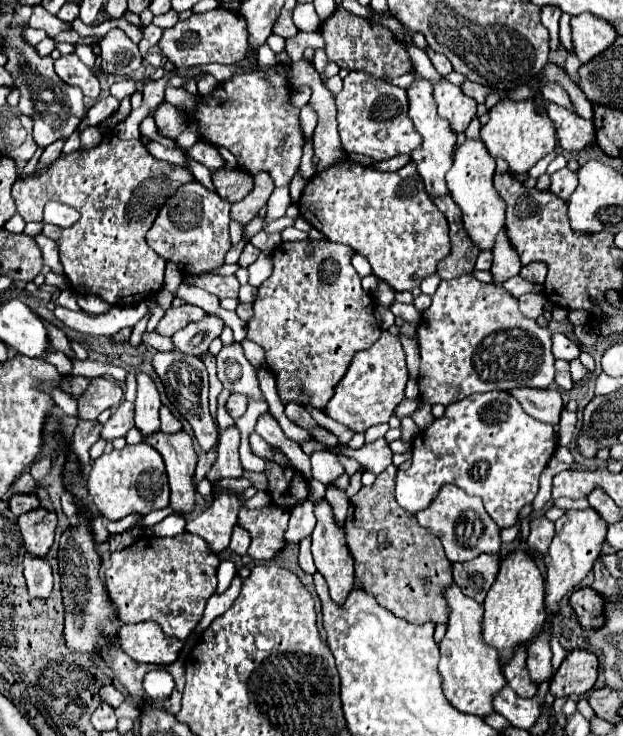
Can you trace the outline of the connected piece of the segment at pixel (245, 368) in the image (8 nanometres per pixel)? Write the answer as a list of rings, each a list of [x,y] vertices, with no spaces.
[[[239,342],[223,346],[223,350],[217,356],[217,374],[227,390],[245,394],[255,400],[263,400],[263,392],[257,380],[257,370],[245,358],[243,346]]]

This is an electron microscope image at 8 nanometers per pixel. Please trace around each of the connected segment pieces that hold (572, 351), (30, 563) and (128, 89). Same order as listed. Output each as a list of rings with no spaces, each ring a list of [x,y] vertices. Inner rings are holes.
[[[553,334],[553,356],[571,362],[579,356],[579,348],[565,334]]]
[[[27,552],[23,558],[23,566],[25,566],[25,580],[27,580],[29,594],[35,598],[47,598],[53,590],[51,564],[45,558]]]
[[[119,80],[119,82],[115,82],[115,84],[111,86],[111,94],[113,94],[115,98],[119,98],[119,100],[123,100],[125,96],[129,96],[129,94],[133,94],[133,92],[135,92],[133,80]]]

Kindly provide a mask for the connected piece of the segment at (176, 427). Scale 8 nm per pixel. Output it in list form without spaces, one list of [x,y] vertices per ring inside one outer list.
[[[167,406],[161,408],[161,430],[169,432],[169,434],[181,430],[181,422],[171,414],[171,410]]]

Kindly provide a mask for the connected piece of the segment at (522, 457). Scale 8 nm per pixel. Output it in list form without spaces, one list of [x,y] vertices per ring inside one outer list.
[[[509,392],[467,396],[449,404],[445,414],[413,440],[411,466],[397,474],[397,502],[415,514],[431,504],[443,484],[455,484],[469,496],[479,496],[499,528],[509,528],[517,522],[519,510],[537,496],[539,476],[555,448],[553,426],[525,414]]]

